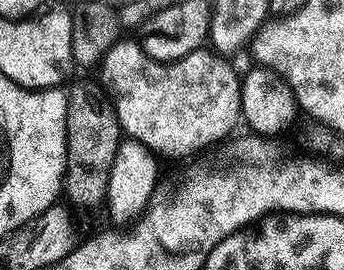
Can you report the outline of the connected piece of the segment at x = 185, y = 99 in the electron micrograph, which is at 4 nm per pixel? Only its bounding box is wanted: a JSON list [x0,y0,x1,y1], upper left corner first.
[101,38,243,158]

